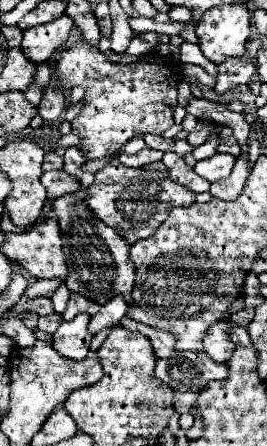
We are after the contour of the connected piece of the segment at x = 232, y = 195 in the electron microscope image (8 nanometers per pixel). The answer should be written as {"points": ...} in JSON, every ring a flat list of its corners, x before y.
{"points":[[243,153,237,163,235,163,235,169,229,177,217,181,217,183,211,183,211,195,215,195,217,199,223,199,223,201,233,201,239,197,245,181,249,177,249,167,247,167,247,153]]}

